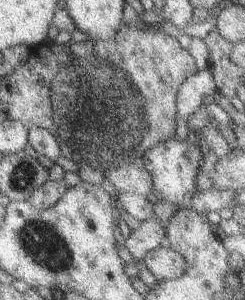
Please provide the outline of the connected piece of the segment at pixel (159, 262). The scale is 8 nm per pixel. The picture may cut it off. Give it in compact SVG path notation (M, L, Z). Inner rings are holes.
M165 244L148 251L142 262L159 283L180 277L186 267L185 259Z

